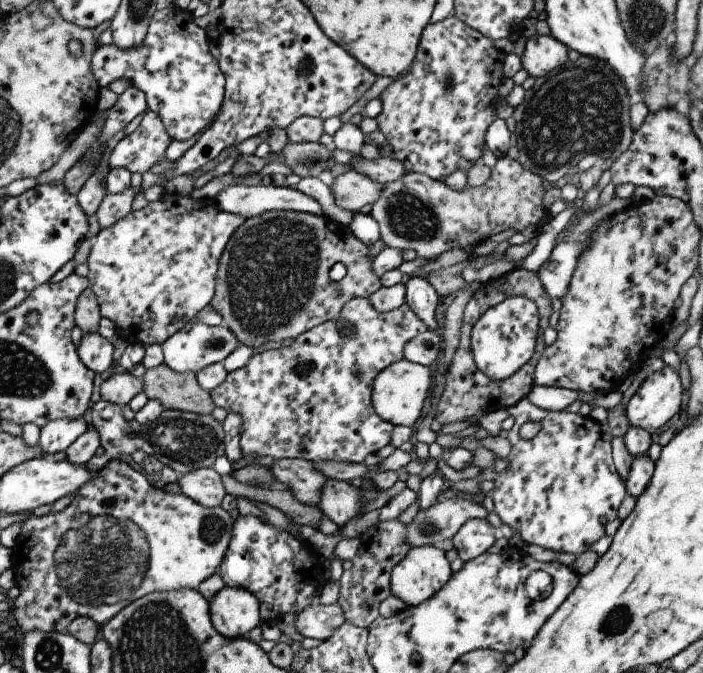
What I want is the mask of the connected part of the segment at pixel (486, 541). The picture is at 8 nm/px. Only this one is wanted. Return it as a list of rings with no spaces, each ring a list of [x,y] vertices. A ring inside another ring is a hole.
[[[471,518],[451,539],[458,556],[467,563],[486,553],[498,536],[499,532],[486,519]]]

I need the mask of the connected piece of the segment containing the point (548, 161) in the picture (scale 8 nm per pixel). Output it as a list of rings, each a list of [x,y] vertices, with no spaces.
[[[581,55],[576,62],[566,61],[546,75],[535,78],[532,88],[525,91],[524,102],[513,112],[517,136],[515,146],[519,150],[517,161],[542,180],[555,183],[588,154],[597,154],[604,159],[618,158],[633,139],[635,130],[631,125],[630,114],[633,99],[625,89],[624,81],[619,79],[605,60]]]

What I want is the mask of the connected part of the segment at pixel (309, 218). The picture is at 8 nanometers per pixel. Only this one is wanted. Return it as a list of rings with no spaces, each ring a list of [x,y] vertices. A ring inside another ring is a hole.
[[[268,211],[255,217],[247,218],[233,233],[228,240],[227,247],[224,249],[219,260],[219,269],[217,270],[217,279],[215,286],[215,295],[210,304],[216,309],[217,313],[223,318],[223,324],[226,325],[239,340],[240,344],[249,347],[258,348],[266,342],[280,342],[286,338],[296,338],[303,332],[325,323],[326,321],[334,321],[339,318],[342,307],[356,297],[367,298],[375,290],[381,287],[380,277],[374,272],[373,260],[370,257],[370,247],[366,246],[359,238],[354,236],[348,225],[342,225],[324,215],[316,216],[313,214],[304,214],[303,212],[292,211]],[[336,262],[342,262],[346,267],[346,275],[340,281],[332,281],[330,279],[330,270]],[[336,290],[342,290],[342,296],[336,296]]]

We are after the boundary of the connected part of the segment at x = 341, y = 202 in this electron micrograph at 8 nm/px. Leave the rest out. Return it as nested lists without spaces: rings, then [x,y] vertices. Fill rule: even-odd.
[[[354,169],[333,178],[330,190],[335,203],[344,210],[358,212],[365,204],[373,204],[379,197],[382,186]]]

